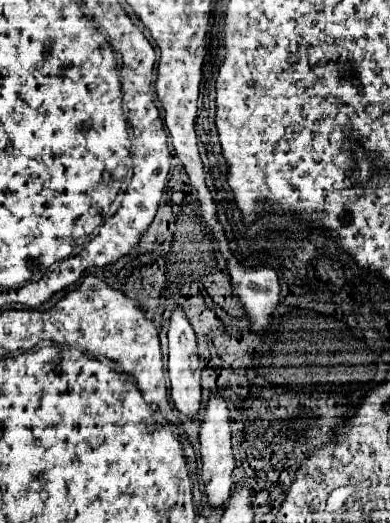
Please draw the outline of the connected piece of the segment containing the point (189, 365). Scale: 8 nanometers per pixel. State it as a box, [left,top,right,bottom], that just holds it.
[168,305,202,417]

